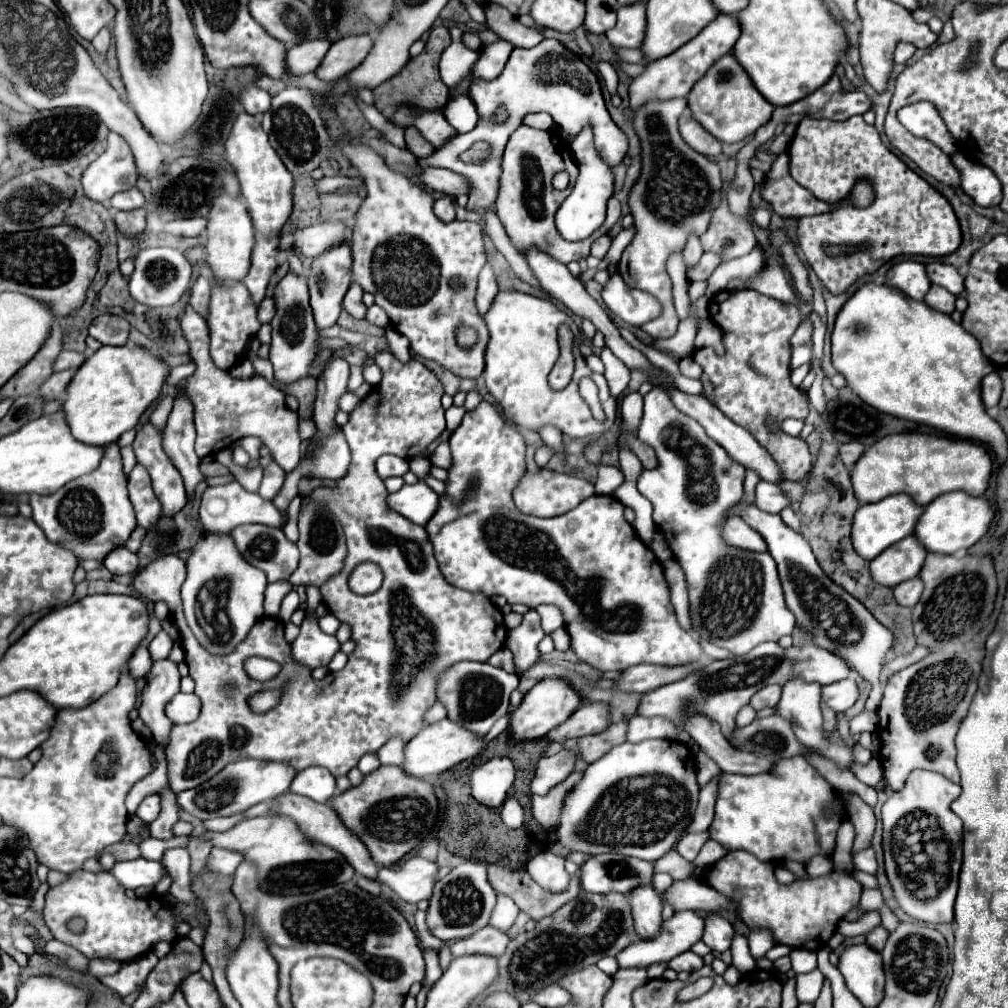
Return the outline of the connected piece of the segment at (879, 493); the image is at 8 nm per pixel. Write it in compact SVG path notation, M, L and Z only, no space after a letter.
M924 433L886 435L870 445L852 465L850 481L860 503L874 503L894 493L906 493L916 505L928 505L938 495L964 491L978 497L986 491L992 461L982 445L970 445L966 439L950 439Z

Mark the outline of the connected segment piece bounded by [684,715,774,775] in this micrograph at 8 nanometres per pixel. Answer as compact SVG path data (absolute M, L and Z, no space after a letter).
M690 715L690 719L686 719L684 729L698 743L698 747L720 767L722 773L754 775L754 773L768 771L774 765L766 757L734 751L734 747L730 747L728 739L722 735L718 723L710 723L700 715Z

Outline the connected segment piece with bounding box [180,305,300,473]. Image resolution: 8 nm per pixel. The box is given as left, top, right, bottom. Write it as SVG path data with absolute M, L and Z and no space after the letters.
M186 305L180 319L184 339L190 345L190 357L196 363L192 377L184 381L184 391L194 403L196 423L196 455L202 459L214 455L242 437L258 437L270 451L274 461L288 473L300 461L300 439L298 439L298 413L290 411L284 403L284 393L274 389L264 377L254 375L252 379L234 379L228 371L214 367L208 353L208 327L202 315Z

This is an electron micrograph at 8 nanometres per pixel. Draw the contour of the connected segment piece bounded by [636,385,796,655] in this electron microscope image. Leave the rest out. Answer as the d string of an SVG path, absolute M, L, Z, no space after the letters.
M656 385L644 395L644 417L638 429L638 439L654 449L658 465L654 469L642 469L636 487L654 505L654 523L666 537L674 561L678 561L686 575L694 635L716 647L728 649L732 655L742 655L762 641L778 641L782 635L790 635L796 623L794 615L786 609L774 559L768 553L730 547L722 539L726 515L742 499L744 467L734 463L734 459L730 459L730 455L726 455L726 451L704 433L700 423L680 413L674 403L670 403L666 391Z

